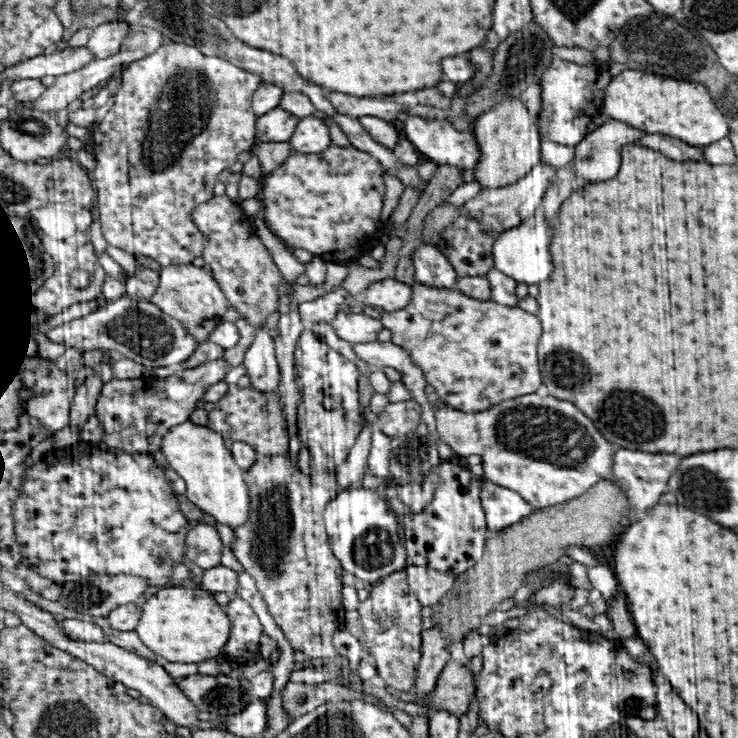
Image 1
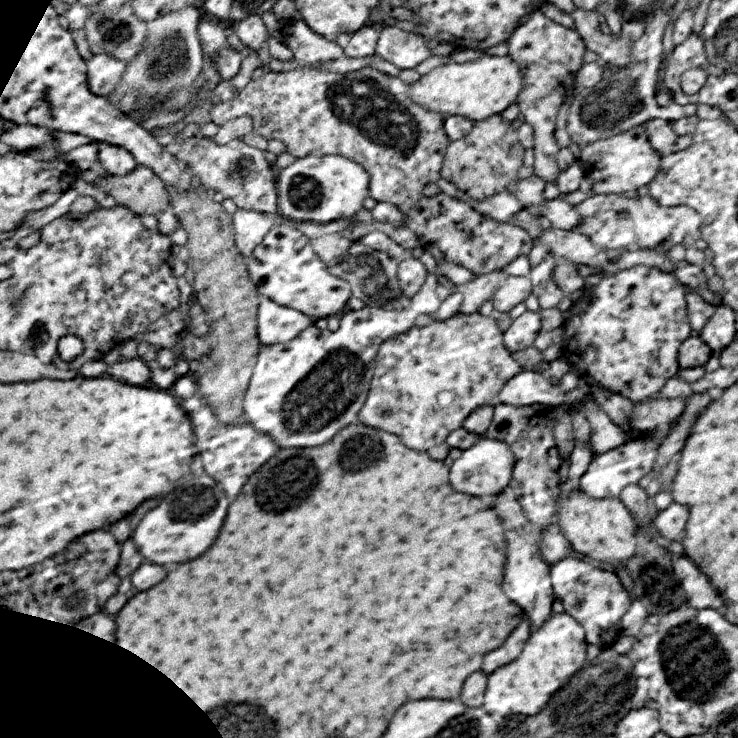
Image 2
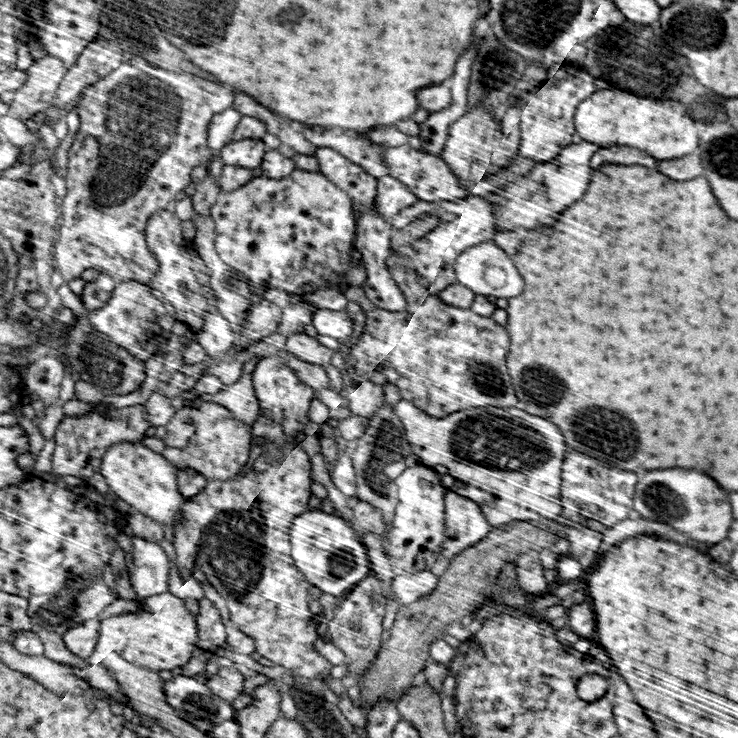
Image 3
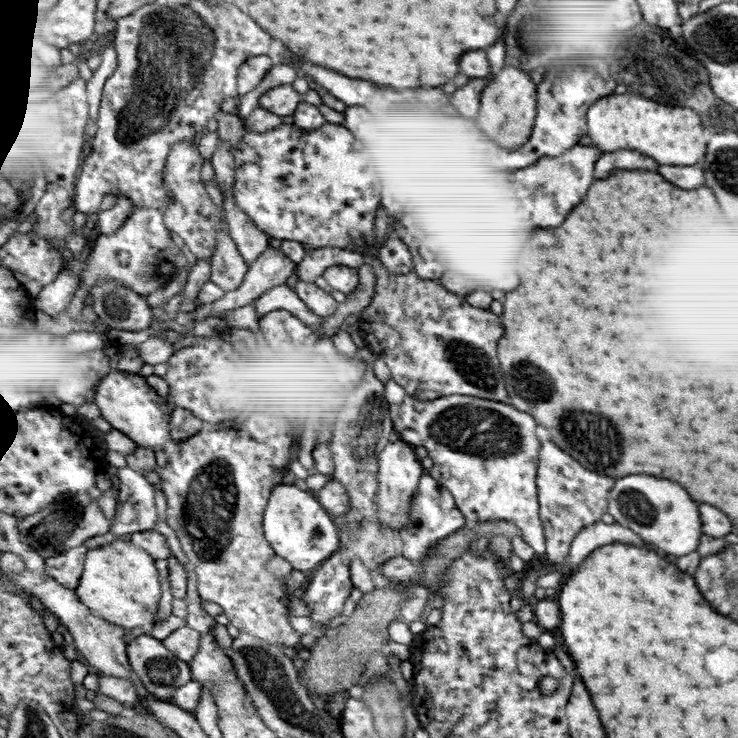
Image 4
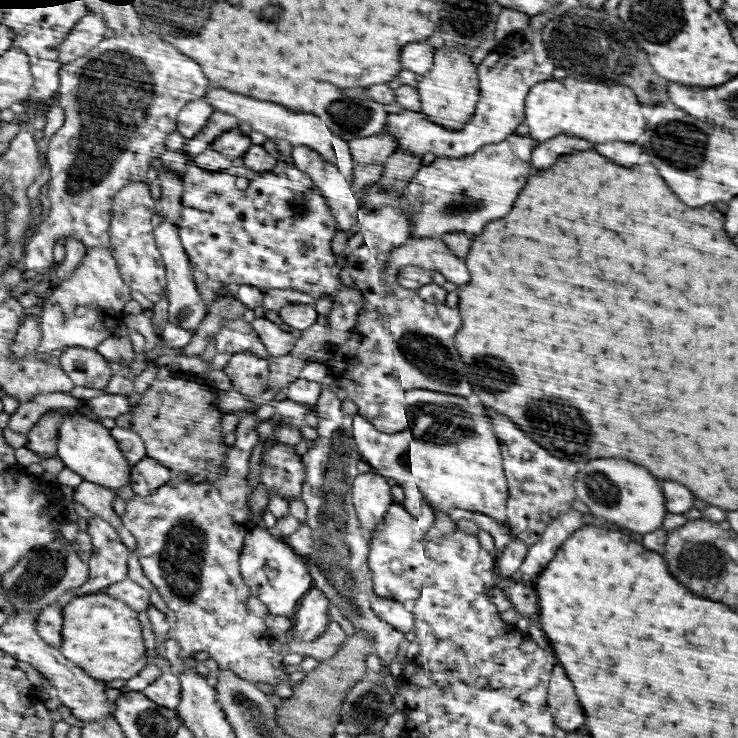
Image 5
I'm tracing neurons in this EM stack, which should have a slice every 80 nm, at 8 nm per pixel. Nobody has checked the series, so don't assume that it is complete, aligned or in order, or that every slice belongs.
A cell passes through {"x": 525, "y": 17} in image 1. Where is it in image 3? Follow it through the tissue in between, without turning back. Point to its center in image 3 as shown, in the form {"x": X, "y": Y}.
{"x": 434, "y": 133}

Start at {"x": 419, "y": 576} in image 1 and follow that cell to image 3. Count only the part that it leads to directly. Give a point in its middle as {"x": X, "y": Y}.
{"x": 408, "y": 588}

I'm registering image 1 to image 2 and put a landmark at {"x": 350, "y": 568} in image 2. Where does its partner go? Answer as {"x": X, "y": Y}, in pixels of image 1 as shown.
{"x": 673, "y": 319}

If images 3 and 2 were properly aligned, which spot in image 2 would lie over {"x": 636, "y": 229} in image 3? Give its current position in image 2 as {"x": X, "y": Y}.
{"x": 447, "y": 613}

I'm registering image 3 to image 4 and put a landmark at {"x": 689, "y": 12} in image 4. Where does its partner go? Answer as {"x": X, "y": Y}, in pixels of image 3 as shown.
{"x": 663, "y": 2}

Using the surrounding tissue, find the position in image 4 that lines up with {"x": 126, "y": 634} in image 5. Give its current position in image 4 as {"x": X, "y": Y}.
{"x": 145, "y": 582}

